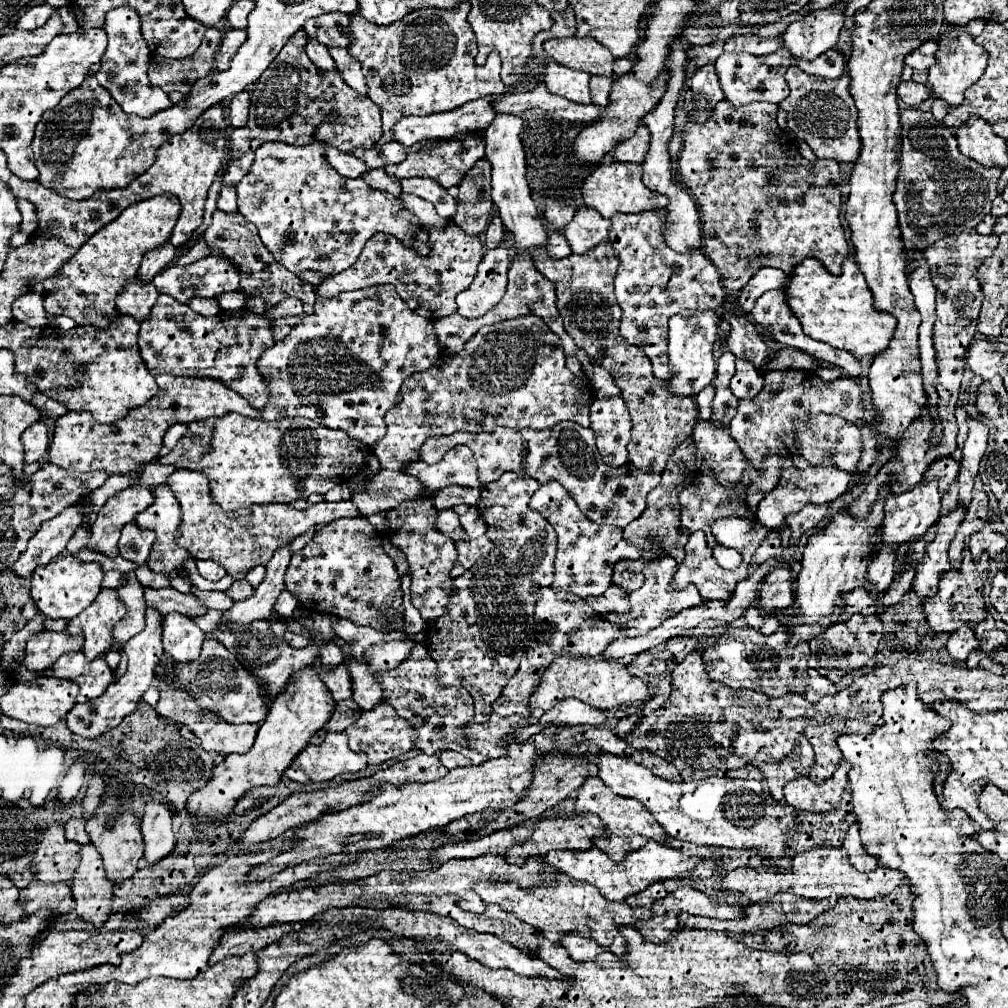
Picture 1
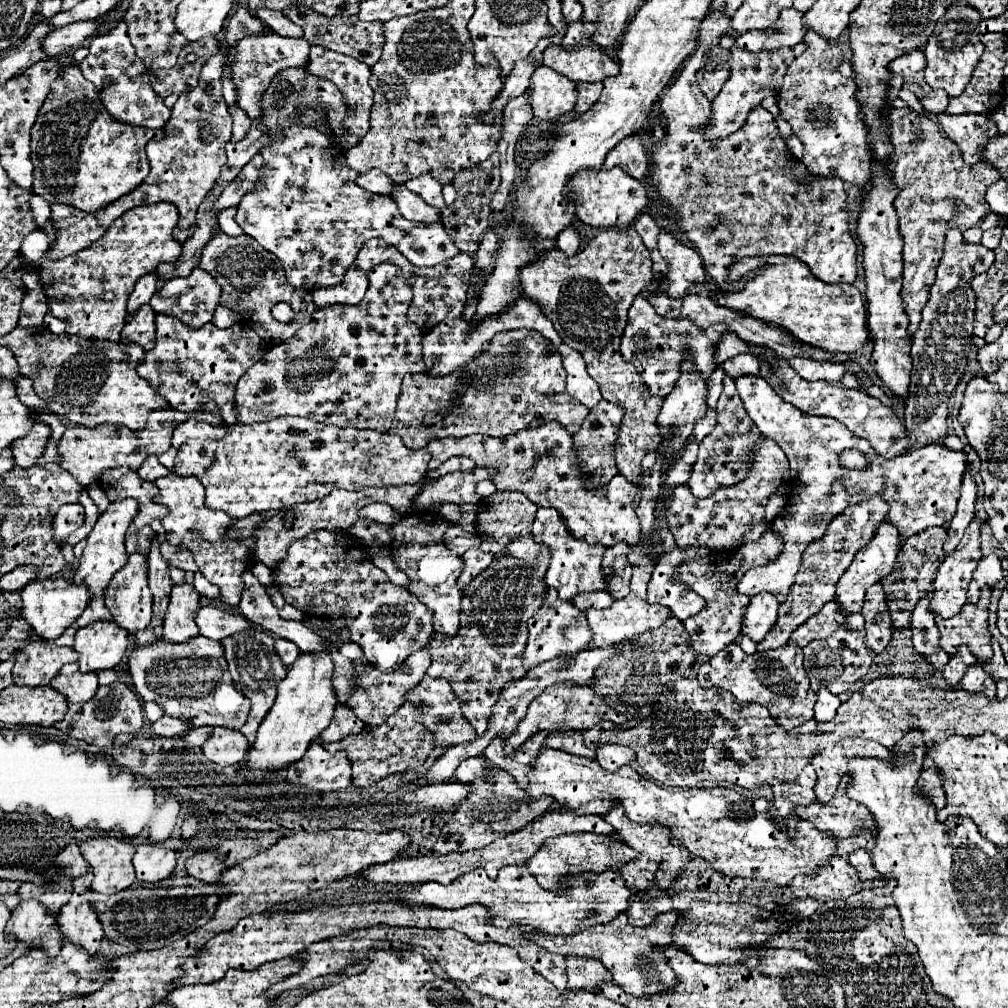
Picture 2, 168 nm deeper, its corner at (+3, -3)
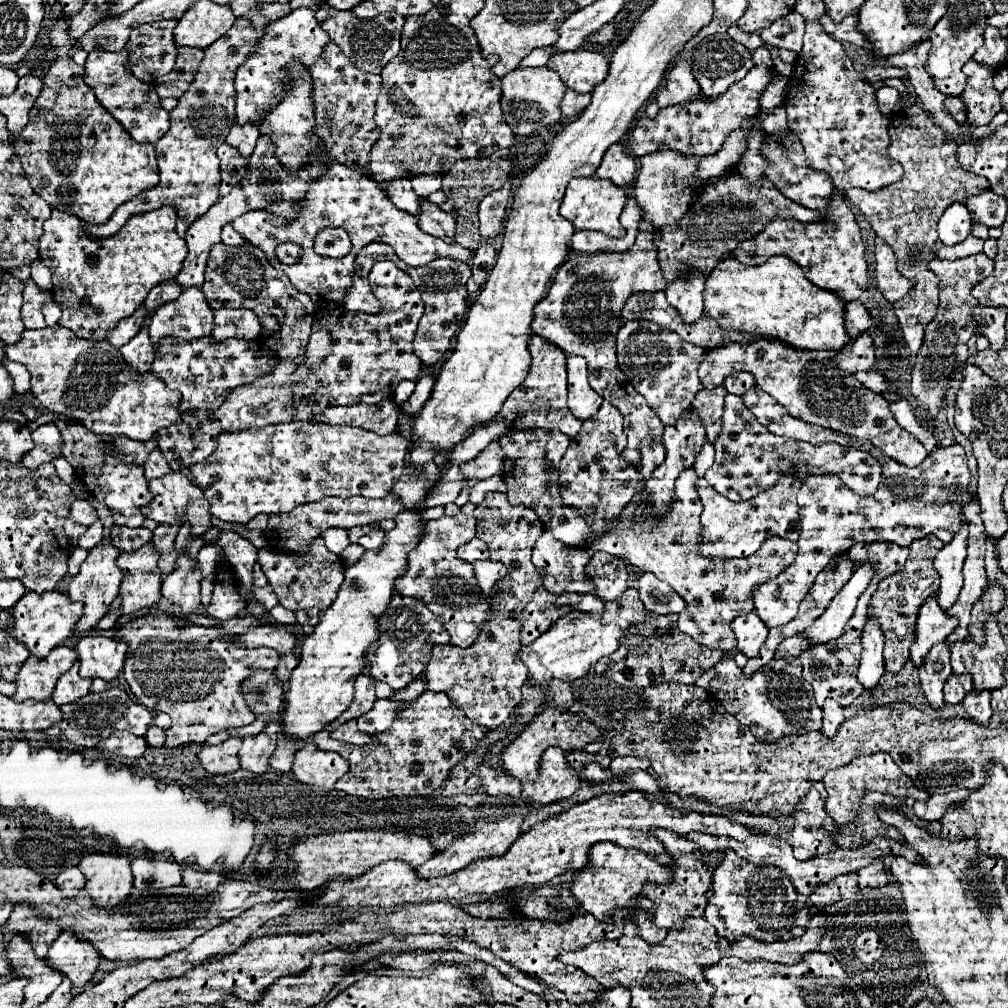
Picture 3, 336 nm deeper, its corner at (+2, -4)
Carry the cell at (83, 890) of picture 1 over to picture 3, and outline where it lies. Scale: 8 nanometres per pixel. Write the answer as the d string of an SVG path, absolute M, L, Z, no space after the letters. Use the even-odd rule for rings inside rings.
M61 931L45 957L45 961L65 975L73 987L85 987L93 979L99 959L101 955L95 947L87 941L77 941L71 931Z

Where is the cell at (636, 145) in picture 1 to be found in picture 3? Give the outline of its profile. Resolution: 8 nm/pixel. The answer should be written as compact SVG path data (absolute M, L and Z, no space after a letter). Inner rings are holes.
M615 143L603 155L599 169L595 171L595 179L609 179L617 187L627 187L635 179L637 159L629 155L621 143Z

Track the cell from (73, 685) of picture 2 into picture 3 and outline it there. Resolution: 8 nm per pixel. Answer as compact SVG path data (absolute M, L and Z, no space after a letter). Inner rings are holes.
M75 663L67 673L63 673L57 681L57 687L53 691L53 701L57 705L77 701L89 693L91 679L81 679L79 677L79 663Z

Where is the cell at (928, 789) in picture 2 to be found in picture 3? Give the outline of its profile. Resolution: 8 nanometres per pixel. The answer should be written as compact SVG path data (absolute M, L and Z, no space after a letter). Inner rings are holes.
M959 789L953 793L947 793L947 795L933 795L929 801L915 801L913 811L919 819L939 821L945 811L949 811L955 803L963 803L967 799L967 795L969 795L967 789Z

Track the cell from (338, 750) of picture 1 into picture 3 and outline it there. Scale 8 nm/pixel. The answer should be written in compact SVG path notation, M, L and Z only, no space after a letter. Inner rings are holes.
M305 741L295 753L293 775L301 783L331 789L345 773L349 773L349 763L337 753L321 751L313 741Z

